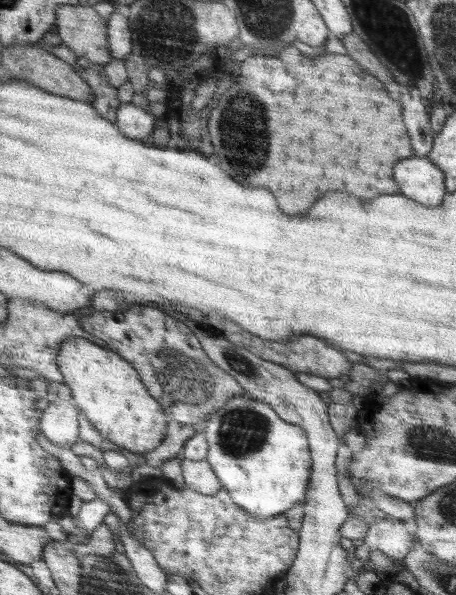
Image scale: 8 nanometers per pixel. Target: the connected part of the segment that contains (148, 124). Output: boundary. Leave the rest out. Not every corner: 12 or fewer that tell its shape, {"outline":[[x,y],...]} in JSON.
{"outline":[[123,102],[114,124],[127,138],[146,142],[156,120]]}

